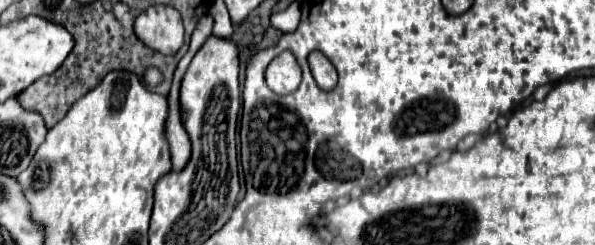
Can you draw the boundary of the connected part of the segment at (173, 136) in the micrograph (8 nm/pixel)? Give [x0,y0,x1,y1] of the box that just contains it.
[165,36,197,170]

